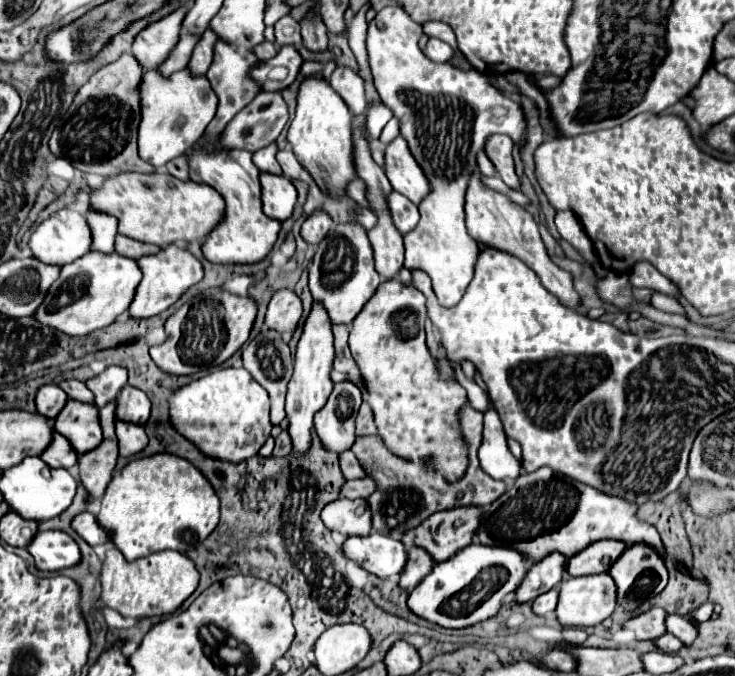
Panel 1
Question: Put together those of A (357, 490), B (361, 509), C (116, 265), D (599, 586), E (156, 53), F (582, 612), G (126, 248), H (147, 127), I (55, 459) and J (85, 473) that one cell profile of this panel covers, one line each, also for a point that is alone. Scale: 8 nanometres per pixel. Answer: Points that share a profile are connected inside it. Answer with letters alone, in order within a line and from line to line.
A
B
C
D F
E
G
H
I
J

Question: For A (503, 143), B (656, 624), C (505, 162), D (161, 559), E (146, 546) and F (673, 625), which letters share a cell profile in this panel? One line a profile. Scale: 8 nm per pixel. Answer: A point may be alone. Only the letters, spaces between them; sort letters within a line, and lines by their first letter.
A C
B
D
E
F

